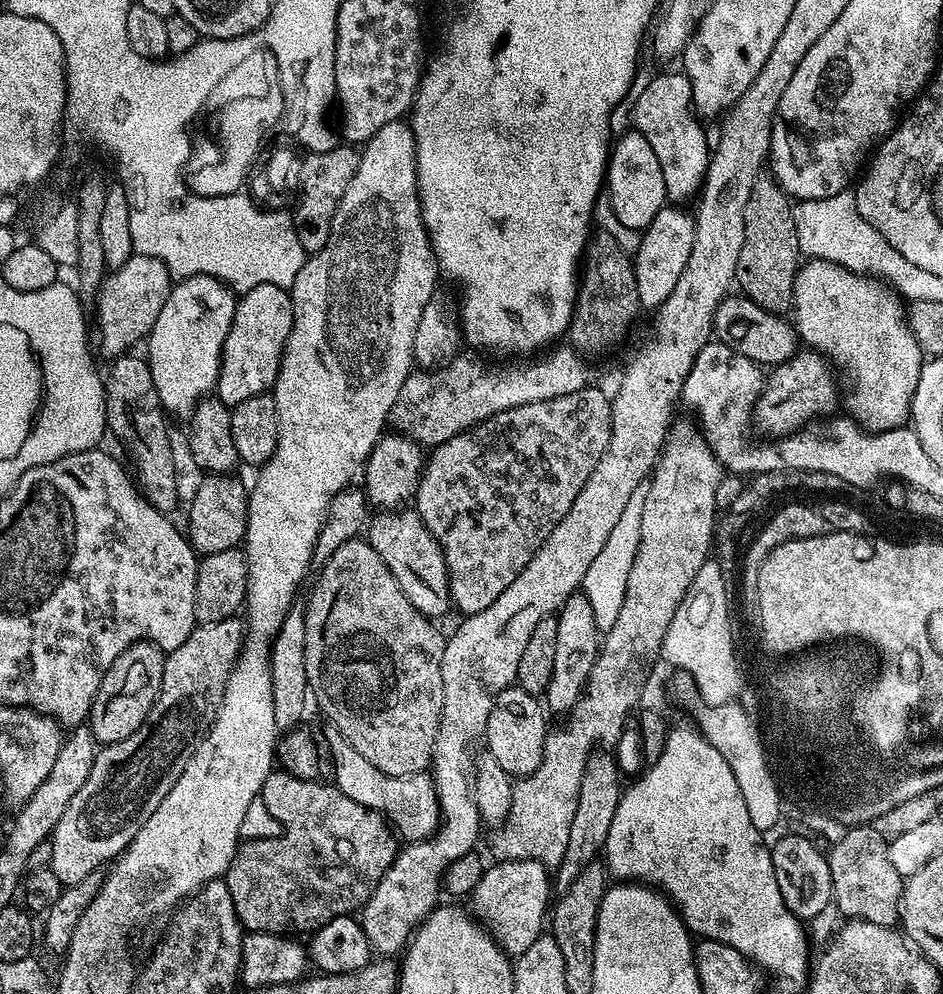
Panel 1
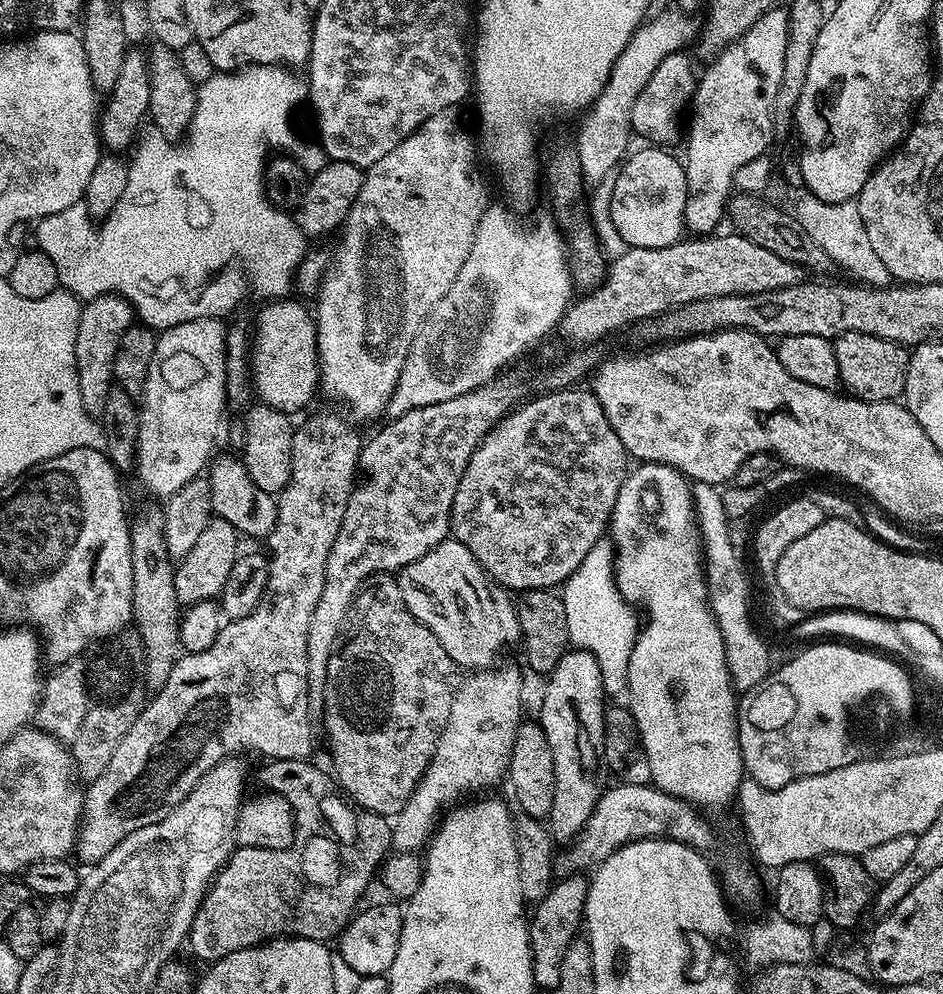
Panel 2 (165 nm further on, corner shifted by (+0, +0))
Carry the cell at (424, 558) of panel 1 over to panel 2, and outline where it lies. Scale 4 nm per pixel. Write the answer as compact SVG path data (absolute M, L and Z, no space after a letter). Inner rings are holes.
M454 538L443 540L430 554L418 558L418 562L410 562L410 566L400 569L398 573L400 589L404 595L406 606L438 642L442 642L442 650L450 654L450 658L461 669L483 670L497 663L496 655L503 650L504 644L517 643L520 640L520 623L516 617L516 604L513 597L500 584L497 584L474 554L462 546Z

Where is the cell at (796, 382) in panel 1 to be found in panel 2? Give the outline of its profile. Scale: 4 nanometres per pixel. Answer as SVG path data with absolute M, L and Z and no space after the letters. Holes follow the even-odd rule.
M847 332L835 337L836 361L838 362L839 383L845 384L847 391L857 400L868 402L882 402L883 400L899 401L904 394L906 374L908 373L909 349L903 344L895 344L886 338L874 338L874 334L861 332Z

